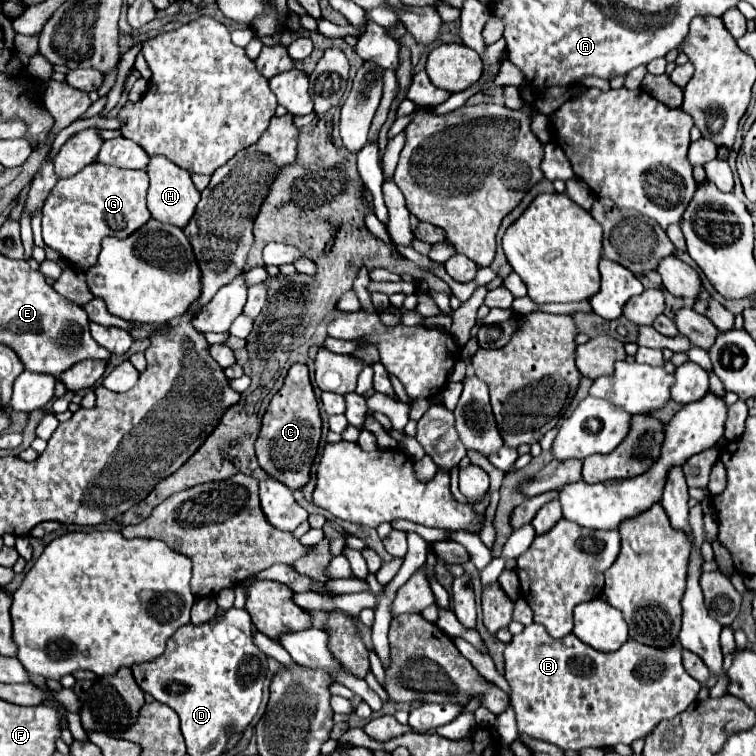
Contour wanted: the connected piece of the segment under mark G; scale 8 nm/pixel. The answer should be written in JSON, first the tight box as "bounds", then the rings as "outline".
{"bounds":[43,162,149,270],"outline":[[[99,162],[89,164],[79,174],[71,178],[61,178],[55,188],[49,192],[45,204],[43,204],[43,240],[53,250],[59,250],[61,256],[75,268],[85,270],[91,264],[97,262],[101,240],[105,236],[117,236],[125,238],[137,228],[141,228],[149,218],[149,210],[145,206],[145,194],[149,188],[149,178],[145,170],[123,170],[115,166],[105,166]]]}

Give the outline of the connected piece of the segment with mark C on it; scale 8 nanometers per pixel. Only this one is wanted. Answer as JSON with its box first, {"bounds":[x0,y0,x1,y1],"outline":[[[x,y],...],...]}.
{"bounds":[255,364,321,490],"outline":[[[293,364],[287,372],[281,390],[271,398],[267,412],[263,416],[261,432],[255,444],[257,460],[261,468],[275,480],[283,482],[291,490],[301,488],[309,480],[309,470],[319,446],[319,438],[321,438],[321,416],[309,382],[309,368],[307,364]]]}

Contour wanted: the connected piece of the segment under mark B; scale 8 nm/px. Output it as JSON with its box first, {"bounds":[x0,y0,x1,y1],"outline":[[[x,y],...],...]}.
{"bounds":[505,624,701,750],"outline":[[[531,624],[521,634],[513,636],[505,648],[505,680],[511,688],[511,706],[517,716],[517,728],[521,734],[547,740],[561,750],[605,748],[647,738],[661,720],[671,720],[683,712],[697,698],[701,688],[701,684],[685,672],[681,652],[679,640],[667,648],[655,648],[631,638],[615,652],[597,652],[583,644],[575,634],[557,640],[551,638],[543,626]]]}

